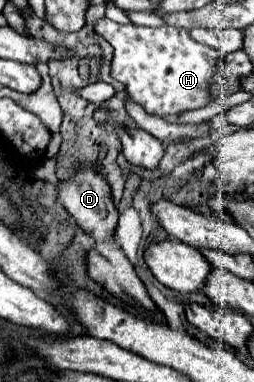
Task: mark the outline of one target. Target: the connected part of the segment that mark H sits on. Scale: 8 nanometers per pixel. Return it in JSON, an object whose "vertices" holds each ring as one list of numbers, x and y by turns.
{"vertices":[[103,17,95,23,95,31,115,49,111,75,125,85,125,91,133,97,133,101,143,105,147,113,167,117,171,113,201,109,213,103,209,85,215,77,221,55,215,49,191,39,187,29,173,25,121,25]]}

